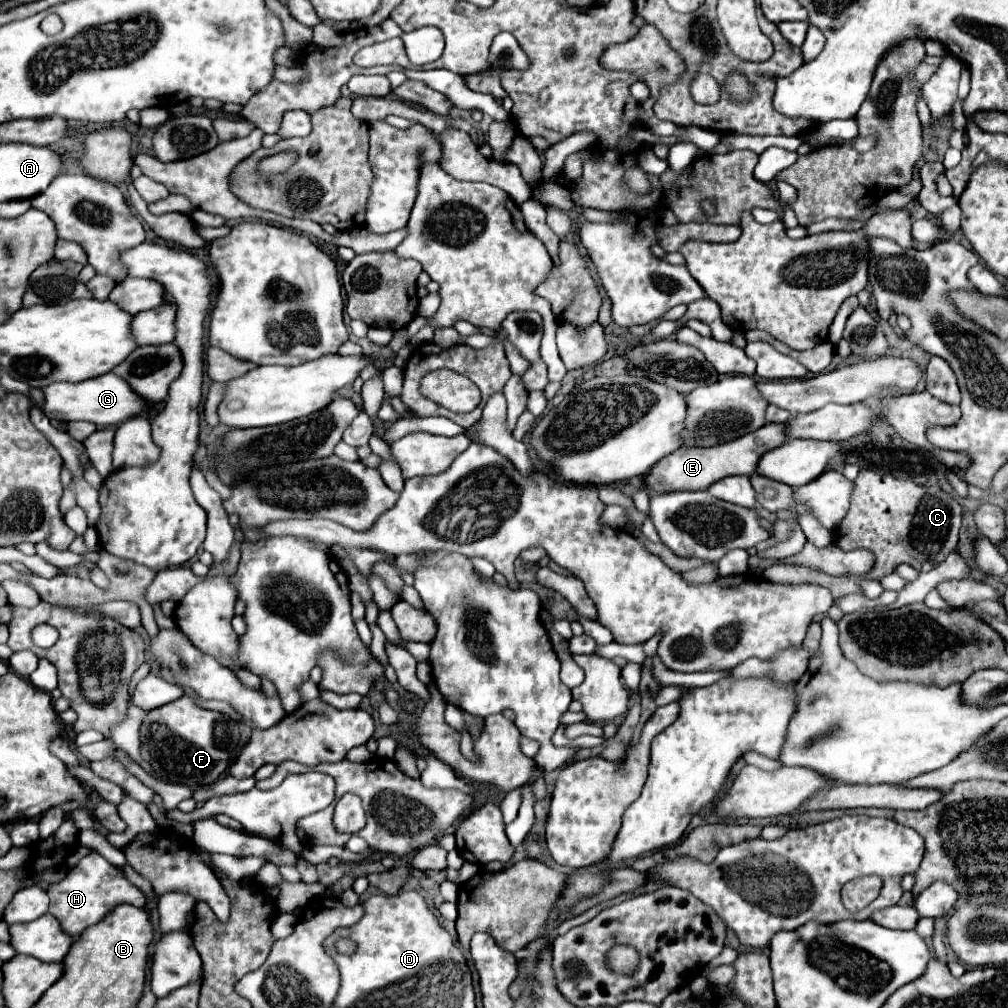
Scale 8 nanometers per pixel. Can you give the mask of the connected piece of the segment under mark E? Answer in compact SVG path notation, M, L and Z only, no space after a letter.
M766 423L758 431L752 431L748 435L736 437L714 447L680 447L678 451L670 453L650 469L650 473L644 479L644 485L650 491L650 495L654 495L672 489L706 489L708 485L720 481L726 475L752 475L764 453L784 445L790 439L786 427L786 423Z

